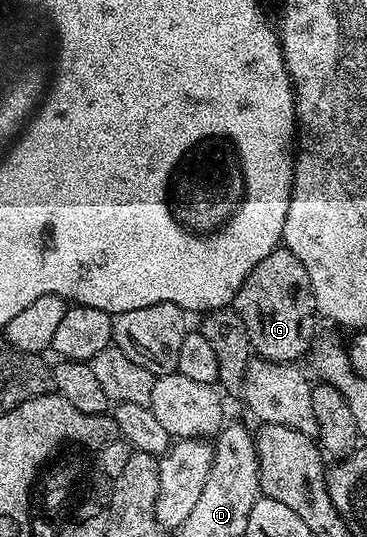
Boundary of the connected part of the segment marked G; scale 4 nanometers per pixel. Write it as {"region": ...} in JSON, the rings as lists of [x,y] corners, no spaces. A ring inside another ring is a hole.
{"region":[[[281,246],[268,256],[260,257],[258,266],[254,266],[246,282],[242,282],[234,301],[234,307],[242,318],[242,322],[246,322],[248,341],[252,344],[257,357],[283,364],[296,364],[307,352],[309,355],[317,339],[315,338],[316,320],[318,321],[316,299],[312,293],[310,278],[306,274],[306,266],[302,266],[302,262],[298,262],[298,258],[294,258],[294,254],[290,254],[288,248]]]}

